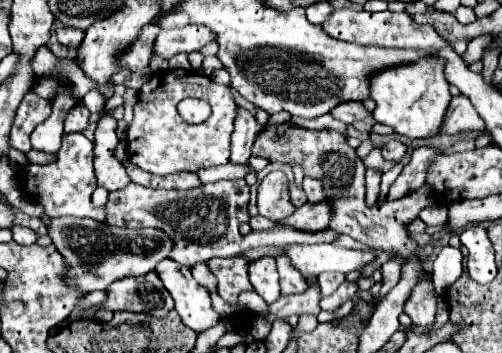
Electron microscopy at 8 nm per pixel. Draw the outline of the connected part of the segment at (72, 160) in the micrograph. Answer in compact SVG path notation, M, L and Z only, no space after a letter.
M66 133L62 147L56 153L56 161L46 165L26 165L20 169L20 179L24 191L32 201L40 203L48 217L90 217L96 221L104 219L104 207L94 207L90 197L96 189L94 169L92 169L92 141L84 133Z

